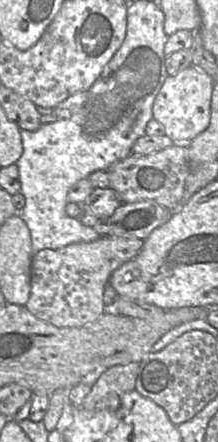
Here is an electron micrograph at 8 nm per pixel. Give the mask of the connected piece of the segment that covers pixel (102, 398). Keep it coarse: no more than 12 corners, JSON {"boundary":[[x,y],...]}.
{"boundary":[[139,363],[109,367],[80,408],[116,409],[135,390]]}

